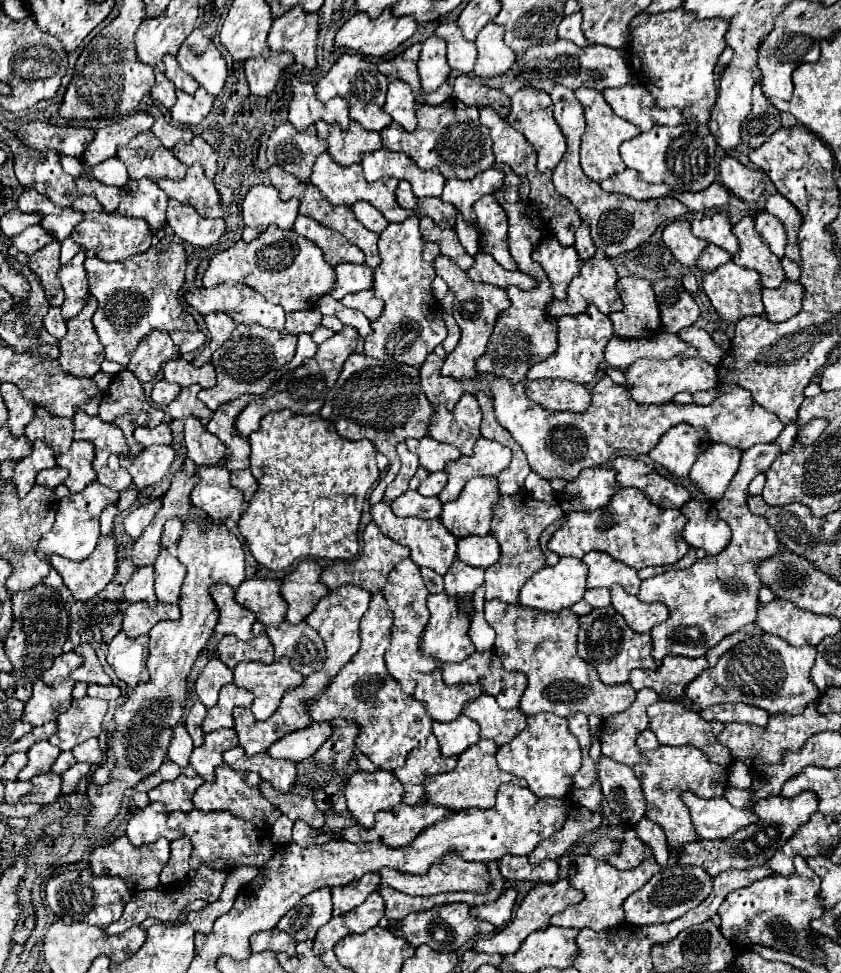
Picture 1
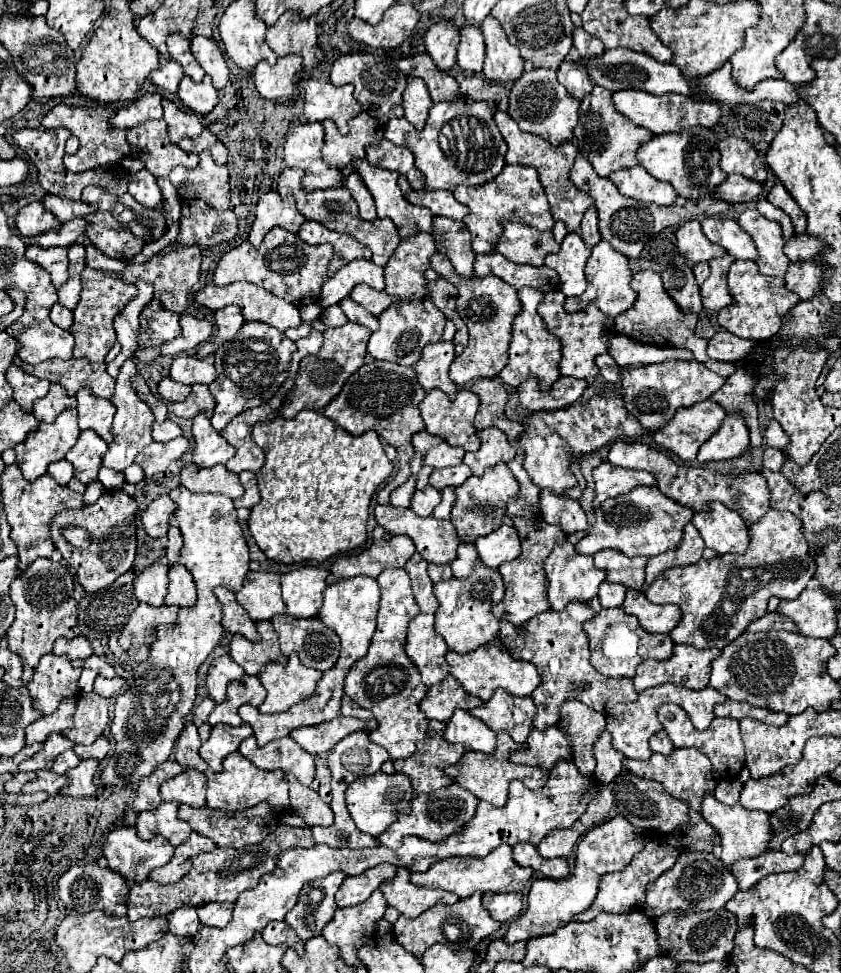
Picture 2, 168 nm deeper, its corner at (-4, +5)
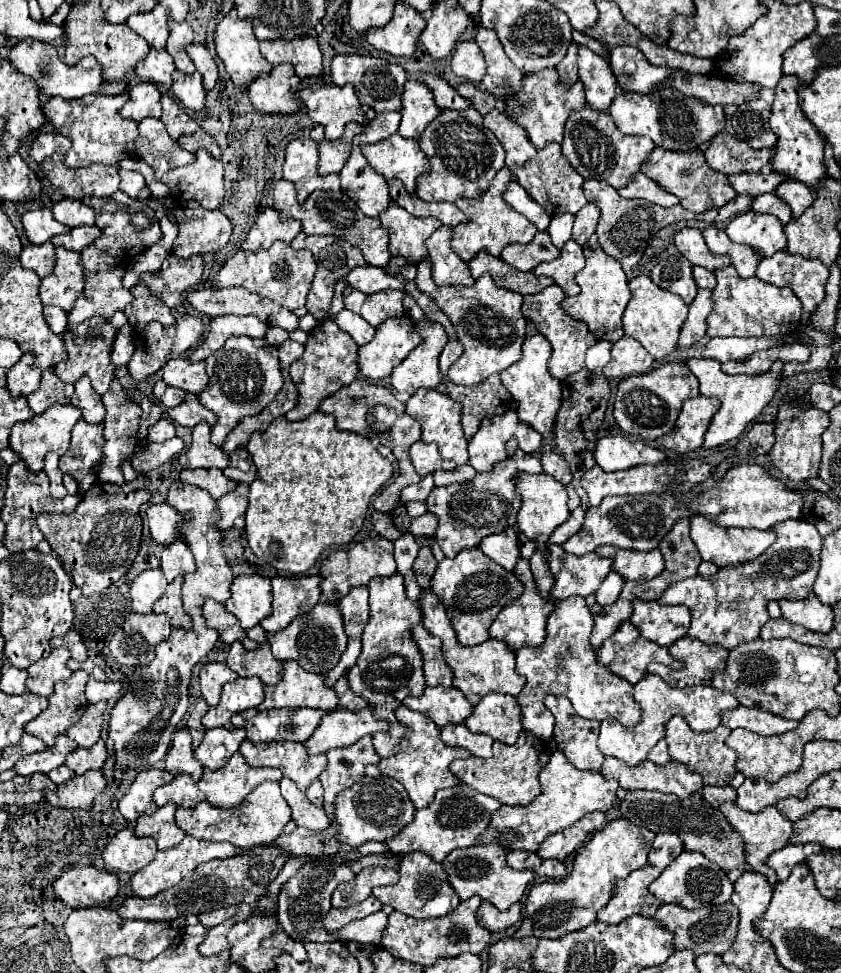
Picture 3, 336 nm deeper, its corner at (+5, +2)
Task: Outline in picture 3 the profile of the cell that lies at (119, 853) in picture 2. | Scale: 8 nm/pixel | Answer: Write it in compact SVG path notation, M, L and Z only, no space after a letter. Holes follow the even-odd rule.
M126 827L104 849L104 869L132 875L152 863L156 851L156 841L152 841L152 837L136 837L134 827Z

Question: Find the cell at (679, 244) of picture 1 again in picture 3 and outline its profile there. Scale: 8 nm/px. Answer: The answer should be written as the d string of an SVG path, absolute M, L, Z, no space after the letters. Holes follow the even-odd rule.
M682 229L676 233L674 237L678 251L692 263L692 265L700 265L706 267L710 271L718 271L726 265L730 265L730 259L726 255L712 255L712 251L708 249L702 231L700 229Z

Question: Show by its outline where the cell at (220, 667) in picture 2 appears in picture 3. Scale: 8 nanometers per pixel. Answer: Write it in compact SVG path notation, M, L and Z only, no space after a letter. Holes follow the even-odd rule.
M208 663L200 669L200 689L208 705L216 705L220 701L222 685L228 681L236 681L238 675L226 663Z

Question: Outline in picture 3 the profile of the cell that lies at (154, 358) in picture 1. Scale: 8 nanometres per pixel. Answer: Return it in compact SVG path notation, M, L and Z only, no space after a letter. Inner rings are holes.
M142 281L136 283L132 287L132 295L134 295L134 301L124 311L128 315L128 323L134 327L134 331L140 333L144 329L144 323L150 323L150 321L158 321L164 325L172 325L176 321L172 317L170 309L162 303L162 299L152 295L152 291L146 287L146 283L142 283Z

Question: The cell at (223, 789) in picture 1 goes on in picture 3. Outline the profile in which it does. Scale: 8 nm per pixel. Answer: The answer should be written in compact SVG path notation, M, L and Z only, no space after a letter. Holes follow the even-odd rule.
M240 753L232 755L230 761L218 769L204 769L200 789L206 799L220 809L234 809L244 797L264 781L280 781L282 773L276 767L250 767Z

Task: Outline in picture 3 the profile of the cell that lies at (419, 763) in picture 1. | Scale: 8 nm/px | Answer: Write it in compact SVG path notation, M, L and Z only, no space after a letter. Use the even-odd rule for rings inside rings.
M400 705L396 709L396 719L408 727L412 731L412 737L408 739L408 745L392 755L392 757L386 757L378 763L378 769L382 775L388 775L388 777L394 777L398 779L404 789L408 791L408 797L410 801L414 803L416 809L424 809L430 805L430 801L434 799L436 791L438 789L446 789L446 787L454 787L458 783L458 779L450 773L450 763L454 759L468 759L472 753L468 749L460 749L460 747L448 747L440 741L440 731L438 727L432 723L430 717L418 713L418 711L412 711L408 709L406 705Z

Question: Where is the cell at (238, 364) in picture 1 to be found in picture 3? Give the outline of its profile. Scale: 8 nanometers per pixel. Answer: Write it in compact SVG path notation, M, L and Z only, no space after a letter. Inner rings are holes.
M230 337L224 347L216 353L212 353L208 359L206 359L206 371L208 371L208 377L210 377L210 383L208 387L204 389L204 393L198 395L200 403L210 409L216 417L218 417L218 423L212 427L212 441L216 445L224 445L226 441L226 435L248 415L258 415L274 397L276 393L280 391L282 383L284 383L284 377L278 369L278 349L274 345L270 345L266 339L250 339L250 337Z

